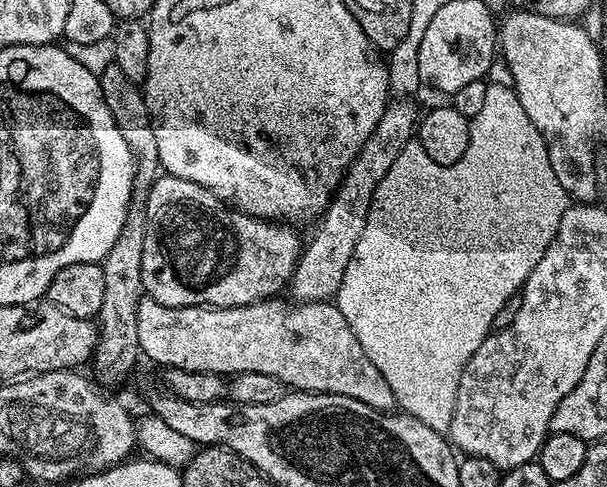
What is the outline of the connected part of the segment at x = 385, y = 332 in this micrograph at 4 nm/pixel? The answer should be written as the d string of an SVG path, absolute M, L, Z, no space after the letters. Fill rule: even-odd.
M500 82L490 83L484 90L484 103L481 104L476 118L474 114L470 125L472 127L470 144L466 148L462 160L454 162L452 166L443 166L430 160L430 156L426 156L426 148L422 148L419 140L408 142L406 148L402 148L402 152L398 152L398 160L394 160L394 164L390 164L390 172L386 172L386 176L382 176L382 184L378 184L378 188L374 192L370 212L366 216L366 228L362 228L362 236L358 236L358 244L354 244L354 256L350 256L350 264L346 264L346 276L342 276L342 284L334 299L334 304L342 312L342 316L346 316L346 324L350 324L350 332L354 332L354 336L358 336L358 344L362 344L362 352L366 352L366 356L370 356L370 364L374 364L374 368L378 368L378 372L382 372L386 384L390 384L390 392L394 392L396 397L396 406L403 413L422 420L422 424L439 432L447 431L448 425L452 422L454 404L458 396L458 384L470 356L474 356L474 352L478 352L478 348L488 339L488 335L493 333L491 325L494 316L511 297L521 293L530 272L534 272L534 268L538 268L538 260L542 260L546 248L550 248L550 244L558 232L558 224L570 205L568 193L559 183L559 178L552 167L552 161L548 155L548 143L544 141L544 135L538 132L538 128L530 120L530 116L526 116L515 89L511 85L503 86ZM430 266L438 266L440 272L436 272L434 276L442 276L442 278L438 278L438 284L442 284L444 290L448 292L448 302L438 306L438 308L442 308L442 318L440 316L434 318L434 322L430 322L430 326L426 326L426 322L420 326L420 288L424 284L422 280L432 280Z

